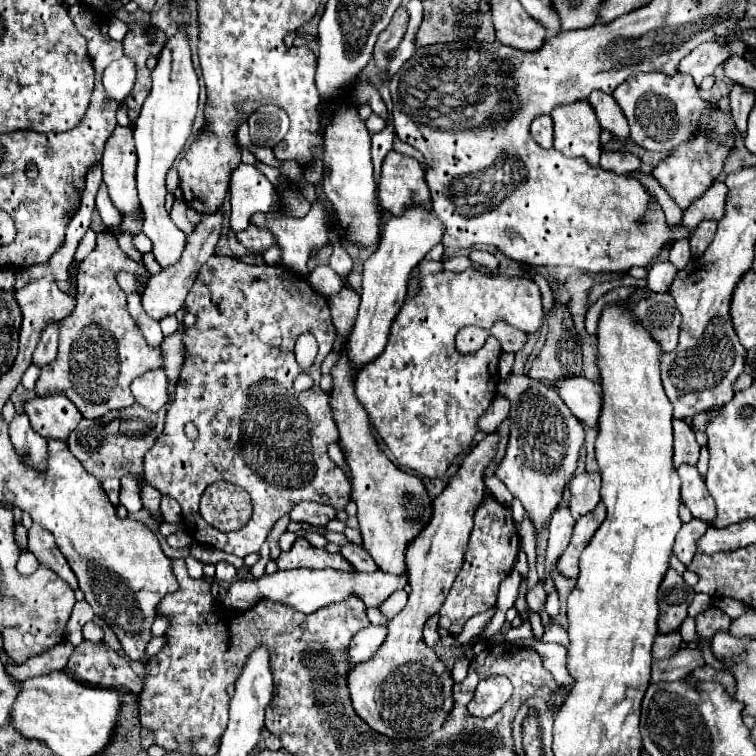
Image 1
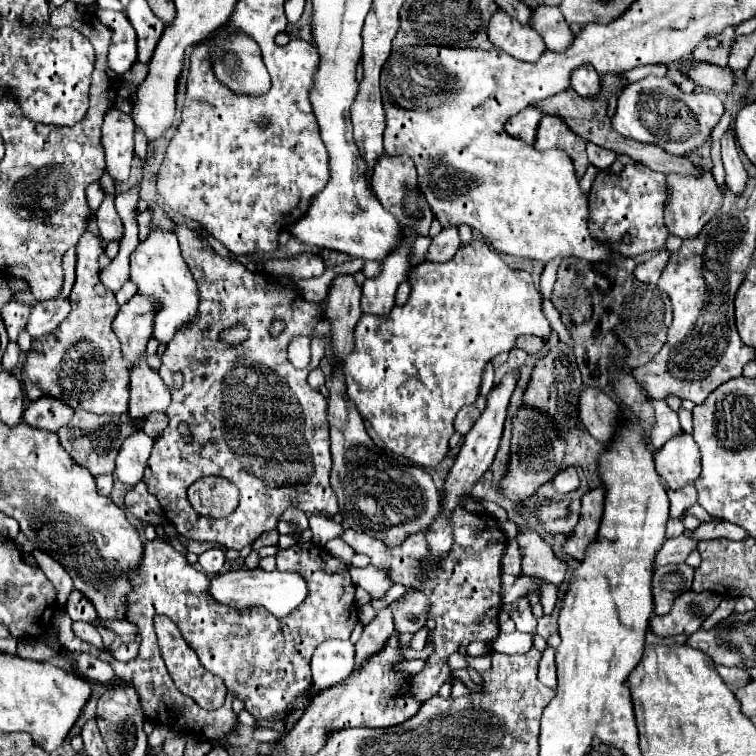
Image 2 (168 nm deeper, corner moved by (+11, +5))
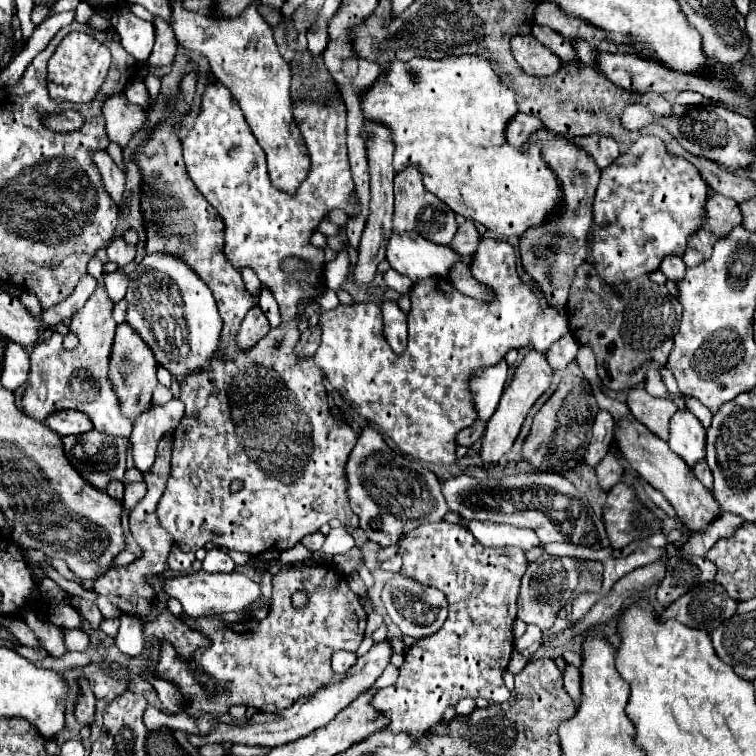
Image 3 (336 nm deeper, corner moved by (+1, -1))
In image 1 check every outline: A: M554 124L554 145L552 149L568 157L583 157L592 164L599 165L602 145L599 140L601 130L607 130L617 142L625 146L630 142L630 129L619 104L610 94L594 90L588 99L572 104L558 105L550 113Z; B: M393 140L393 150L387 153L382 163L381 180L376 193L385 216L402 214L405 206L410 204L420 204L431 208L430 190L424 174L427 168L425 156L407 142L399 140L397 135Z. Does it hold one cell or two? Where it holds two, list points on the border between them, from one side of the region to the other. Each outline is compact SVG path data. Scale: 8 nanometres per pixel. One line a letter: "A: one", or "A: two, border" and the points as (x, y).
A: two, border (588, 99), (587, 101), (592, 107), (601, 129)
B: two, border (393, 150), (413, 157), (424, 172)

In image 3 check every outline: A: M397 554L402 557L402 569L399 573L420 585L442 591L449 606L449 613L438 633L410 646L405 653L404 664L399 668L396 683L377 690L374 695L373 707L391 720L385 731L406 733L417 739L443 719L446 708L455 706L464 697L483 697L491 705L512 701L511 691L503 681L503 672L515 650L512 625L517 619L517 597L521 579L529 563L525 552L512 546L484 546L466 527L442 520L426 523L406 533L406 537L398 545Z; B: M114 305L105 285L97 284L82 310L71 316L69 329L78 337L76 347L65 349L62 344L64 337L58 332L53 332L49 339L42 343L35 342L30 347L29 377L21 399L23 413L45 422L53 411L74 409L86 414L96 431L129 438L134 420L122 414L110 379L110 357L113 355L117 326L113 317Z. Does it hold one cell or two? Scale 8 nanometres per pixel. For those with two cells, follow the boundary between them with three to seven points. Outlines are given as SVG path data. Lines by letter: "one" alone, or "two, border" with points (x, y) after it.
A: one
B: one

